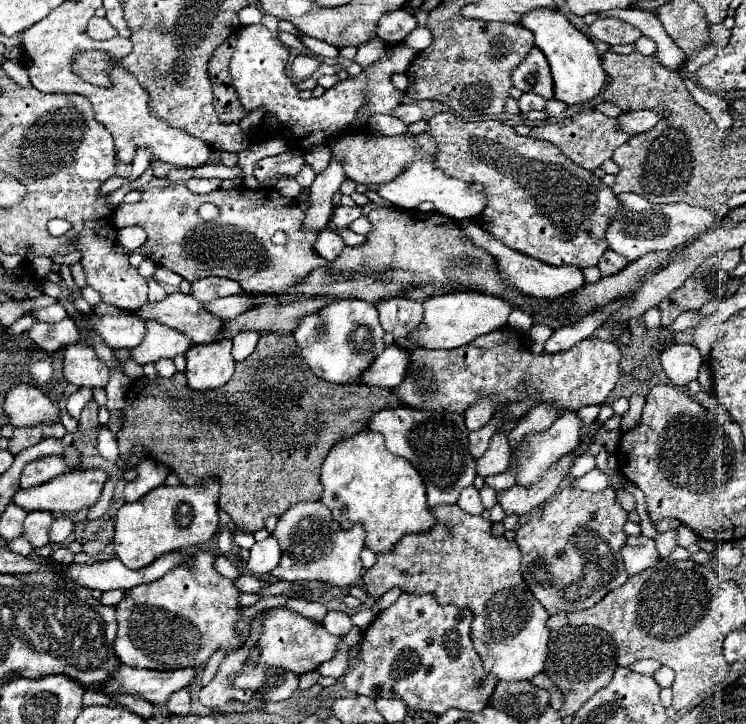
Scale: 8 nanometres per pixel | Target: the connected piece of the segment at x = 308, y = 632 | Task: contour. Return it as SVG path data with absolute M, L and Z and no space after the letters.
M284 606L268 610L268 612L264 612L264 618L262 618L262 634L256 640L256 648L260 652L258 660L256 660L256 664L252 664L252 660L246 660L242 666L242 672L234 676L232 684L234 684L234 688L248 688L248 690L256 692L266 682L266 672L270 668L290 670L298 676L312 672L320 664L324 664L336 656L336 650L338 650L338 644L342 642L342 638L344 636L330 634L320 622L308 620L308 618L300 616L298 612L292 612Z

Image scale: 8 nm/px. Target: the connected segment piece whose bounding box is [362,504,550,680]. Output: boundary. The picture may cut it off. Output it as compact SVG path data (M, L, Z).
M440 504L438 508L430 508L430 514L436 518L436 524L434 524L430 530L420 532L420 534L406 534L406 536L402 536L402 540L398 540L398 544L394 544L394 548L392 548L390 552L378 554L376 564L374 564L372 568L368 568L366 574L362 576L362 582L364 582L364 588L368 590L368 594L372 594L374 598L378 598L378 596L382 596L386 590L398 586L398 588L402 588L402 590L408 592L408 594L432 592L432 594L438 596L440 604L456 604L456 606L460 606L460 608L470 608L470 610L474 612L474 620L472 620L472 642L474 642L474 648L476 648L476 652L480 654L480 658L482 658L482 662L484 662L484 670L486 670L486 672L494 674L498 680L528 680L528 678L532 678L534 674L542 672L544 660L546 660L546 652L548 652L548 636L550 636L550 632L548 632L548 628L546 628L546 620L548 620L550 614L548 614L546 608L532 596L532 592L530 592L530 590L526 588L526 584L524 584L524 578L522 578L522 574L520 574L520 550L518 550L516 542L514 542L514 540L506 540L504 536L494 536L494 534L492 534L492 522L490 522L490 520L482 520L482 516L472 516L472 514L464 512L460 506L456 506L456 504L454 504L454 506Z

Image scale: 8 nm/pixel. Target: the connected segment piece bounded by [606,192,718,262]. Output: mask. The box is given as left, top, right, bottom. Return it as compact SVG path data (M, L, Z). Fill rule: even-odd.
M630 192L618 194L618 202L620 210L616 212L616 218L610 222L610 228L606 230L606 242L614 252L626 256L630 262L638 260L640 256L652 250L674 248L692 238L694 234L712 228L718 220L718 216L706 208L696 208L688 204L652 204L646 198Z

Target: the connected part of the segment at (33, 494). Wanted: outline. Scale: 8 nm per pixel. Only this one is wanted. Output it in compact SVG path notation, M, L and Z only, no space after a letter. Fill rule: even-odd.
M76 470L68 472L62 476L56 476L54 480L48 480L44 484L38 484L34 488L18 488L12 502L26 508L28 512L32 510L50 510L50 512L76 512L84 506L94 506L96 500L100 498L102 486L106 482L106 474L102 470Z

